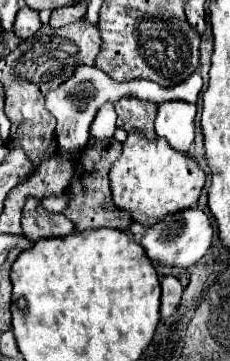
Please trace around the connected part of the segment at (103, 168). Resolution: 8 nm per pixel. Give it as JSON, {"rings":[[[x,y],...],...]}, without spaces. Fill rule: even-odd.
{"rings":[[[109,139],[109,141],[101,141],[97,143],[95,147],[87,149],[79,163],[75,165],[75,177],[71,179],[71,203],[69,207],[63,211],[65,217],[69,217],[77,231],[85,231],[85,229],[99,229],[99,227],[113,227],[113,229],[129,229],[129,223],[131,223],[131,217],[129,213],[125,211],[105,211],[103,209],[103,203],[105,201],[111,201],[111,191],[109,191],[109,169],[113,165],[113,161],[121,157],[121,143],[117,143],[115,139]]]}

